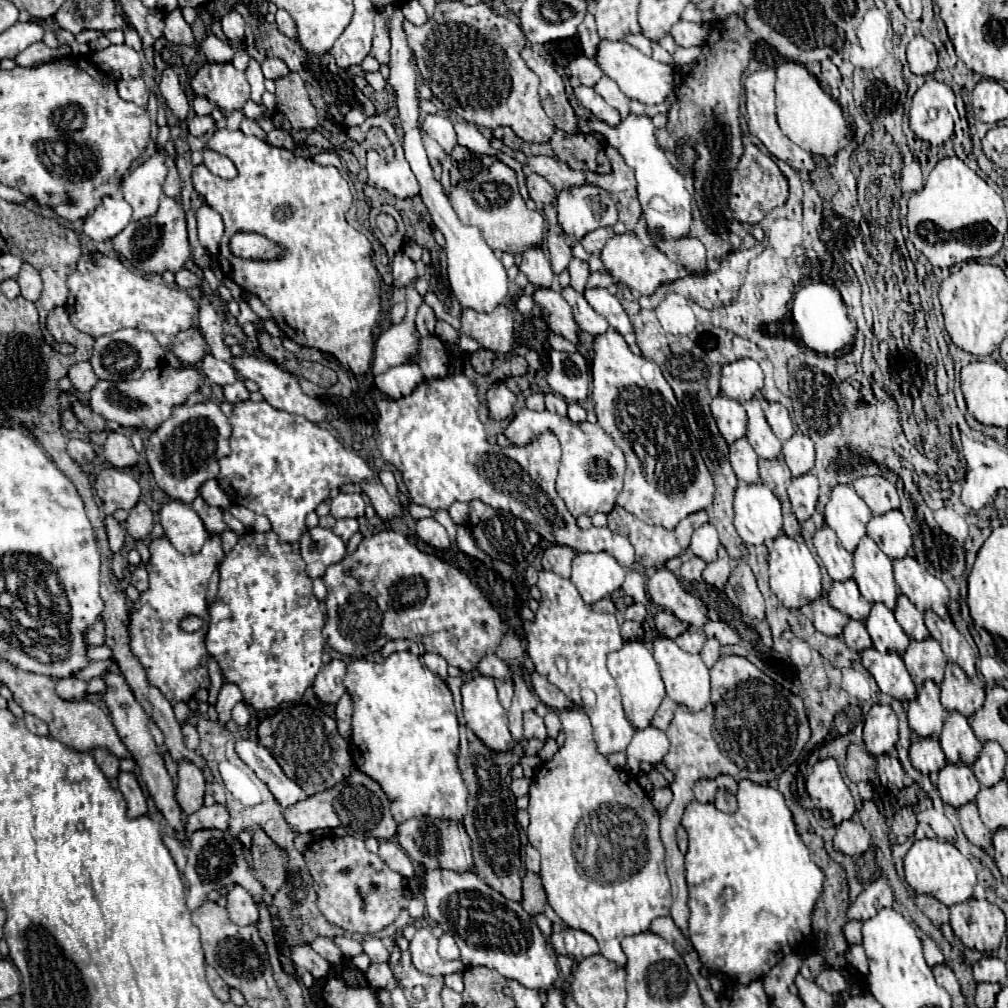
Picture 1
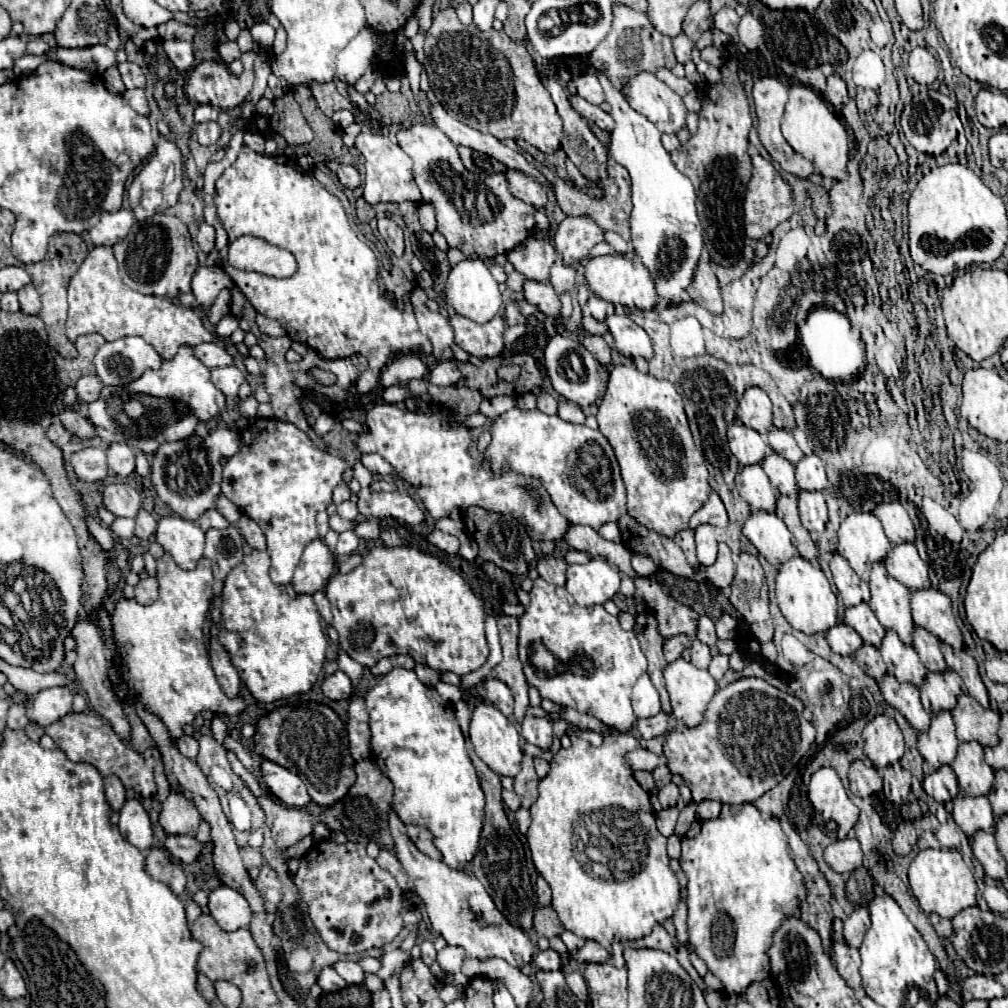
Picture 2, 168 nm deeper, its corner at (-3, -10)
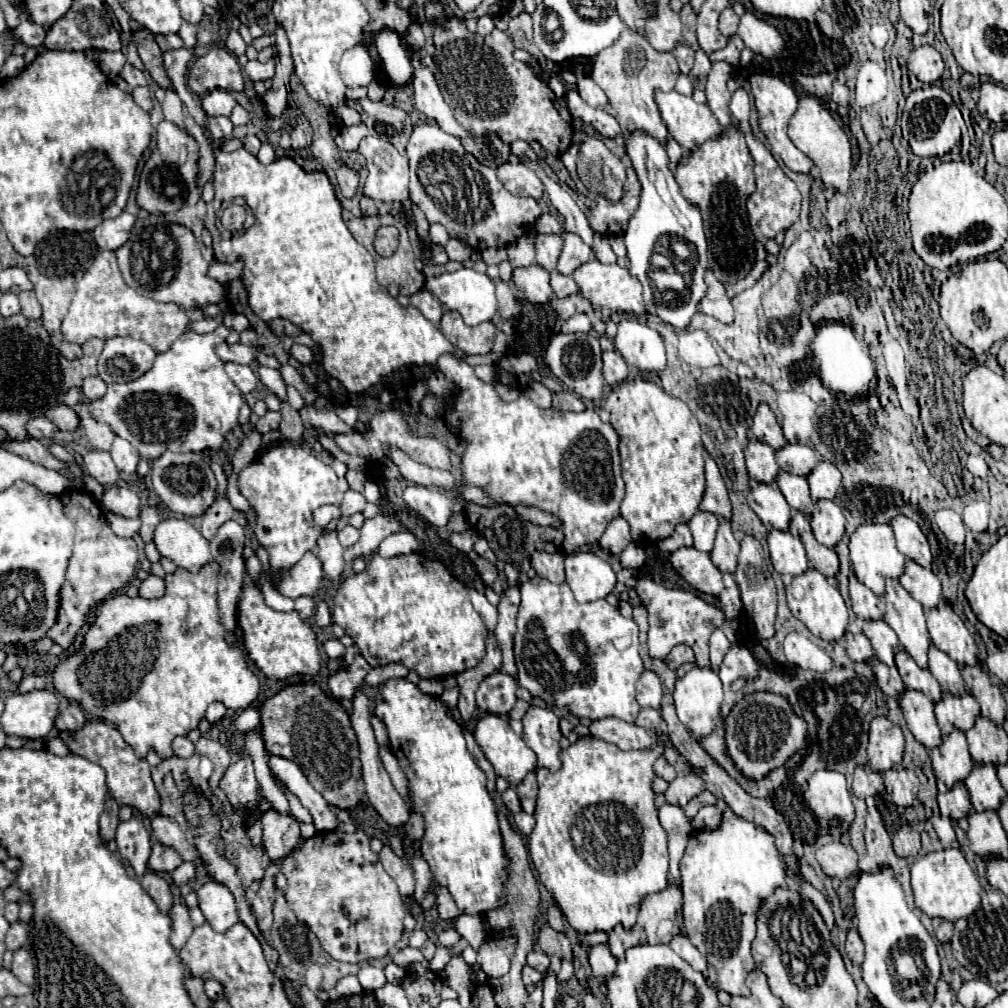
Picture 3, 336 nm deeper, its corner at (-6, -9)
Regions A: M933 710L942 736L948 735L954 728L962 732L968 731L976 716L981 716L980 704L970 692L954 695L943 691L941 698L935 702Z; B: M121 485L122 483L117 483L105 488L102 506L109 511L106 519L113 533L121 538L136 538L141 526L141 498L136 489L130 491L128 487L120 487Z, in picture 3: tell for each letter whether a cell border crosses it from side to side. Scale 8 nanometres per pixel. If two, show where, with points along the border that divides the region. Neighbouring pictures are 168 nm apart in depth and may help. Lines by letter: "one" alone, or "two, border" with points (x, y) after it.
A: one
B: two, border (109, 512), (124, 516), (138, 518)

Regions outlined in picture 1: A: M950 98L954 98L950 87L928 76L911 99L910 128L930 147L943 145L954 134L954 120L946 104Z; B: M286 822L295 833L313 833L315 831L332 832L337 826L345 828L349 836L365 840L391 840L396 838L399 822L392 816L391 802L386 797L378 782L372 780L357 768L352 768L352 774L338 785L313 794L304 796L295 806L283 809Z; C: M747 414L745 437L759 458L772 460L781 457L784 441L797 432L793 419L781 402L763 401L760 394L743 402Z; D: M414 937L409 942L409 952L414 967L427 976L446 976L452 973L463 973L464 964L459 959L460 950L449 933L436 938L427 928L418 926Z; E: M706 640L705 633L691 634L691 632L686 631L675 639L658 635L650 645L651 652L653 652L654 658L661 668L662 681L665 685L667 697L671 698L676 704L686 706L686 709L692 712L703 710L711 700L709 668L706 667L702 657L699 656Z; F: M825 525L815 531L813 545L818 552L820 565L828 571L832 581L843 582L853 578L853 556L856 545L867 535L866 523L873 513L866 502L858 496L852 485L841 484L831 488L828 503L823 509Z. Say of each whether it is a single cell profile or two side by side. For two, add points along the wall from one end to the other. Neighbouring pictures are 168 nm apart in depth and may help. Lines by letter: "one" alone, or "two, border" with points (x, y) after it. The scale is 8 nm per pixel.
A: one
B: one
C: two, border (762, 400), (762, 411), (765, 420), (773, 434), (782, 443)
D: two, border (439, 938), (439, 955), (445, 960), (458, 959)
E: two, border (675, 639), (674, 641), (686, 651), (698, 654)
F: two, border (825, 525), (834, 532), (841, 545), (851, 553)

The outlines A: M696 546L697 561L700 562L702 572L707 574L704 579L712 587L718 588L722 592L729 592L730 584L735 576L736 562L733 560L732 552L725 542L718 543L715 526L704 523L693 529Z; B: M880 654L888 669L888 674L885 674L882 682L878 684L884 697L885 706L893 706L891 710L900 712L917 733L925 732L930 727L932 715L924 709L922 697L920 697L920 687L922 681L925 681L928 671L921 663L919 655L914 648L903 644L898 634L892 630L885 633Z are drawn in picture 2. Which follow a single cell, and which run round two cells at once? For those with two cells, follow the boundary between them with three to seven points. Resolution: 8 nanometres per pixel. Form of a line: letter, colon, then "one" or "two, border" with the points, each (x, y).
A: two, border (718, 543), (715, 560), (710, 565), (701, 568)
B: two, border (888, 673), (892, 673), (899, 681), (913, 683), (919, 687)

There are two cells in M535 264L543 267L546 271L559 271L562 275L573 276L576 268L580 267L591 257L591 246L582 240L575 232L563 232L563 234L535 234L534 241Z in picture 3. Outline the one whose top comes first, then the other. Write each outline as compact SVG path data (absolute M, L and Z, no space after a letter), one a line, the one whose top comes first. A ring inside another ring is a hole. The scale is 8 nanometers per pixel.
M563 232L563 239L563 249L555 270L562 275L573 276L576 268L592 258L591 246L575 232Z
M535 234L535 264L546 271L555 271L563 249L563 234Z

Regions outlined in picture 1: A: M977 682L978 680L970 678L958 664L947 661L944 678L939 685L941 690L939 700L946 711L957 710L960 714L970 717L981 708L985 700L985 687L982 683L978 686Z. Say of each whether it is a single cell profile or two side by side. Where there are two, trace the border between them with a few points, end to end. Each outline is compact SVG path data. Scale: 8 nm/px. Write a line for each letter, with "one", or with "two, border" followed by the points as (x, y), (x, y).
A: one

